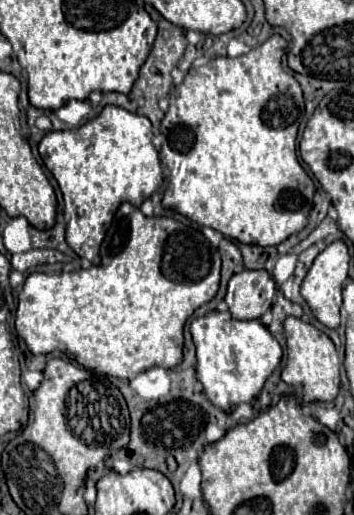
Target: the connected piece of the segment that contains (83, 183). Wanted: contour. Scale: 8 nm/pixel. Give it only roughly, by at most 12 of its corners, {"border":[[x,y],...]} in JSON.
{"border":[[105,106],[47,132],[67,244],[99,262],[123,202],[163,182],[149,118]]}

